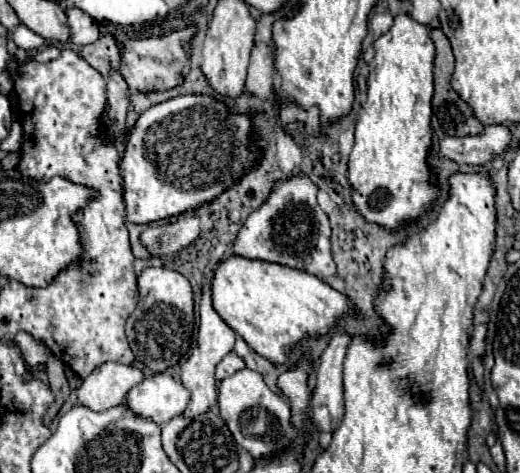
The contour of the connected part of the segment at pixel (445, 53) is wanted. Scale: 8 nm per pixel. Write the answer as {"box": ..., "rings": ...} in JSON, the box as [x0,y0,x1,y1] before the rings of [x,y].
{"box":[430,17,484,137],"rings":[[[438,17],[432,19],[430,23],[430,37],[436,45],[436,59],[434,59],[434,97],[432,97],[432,121],[434,121],[434,133],[438,137],[444,137],[444,135],[452,135],[452,137],[466,137],[466,135],[480,135],[484,131],[482,123],[474,117],[470,105],[466,101],[460,99],[460,95],[450,87],[450,77],[452,77],[452,71],[454,71],[454,55],[452,55],[452,49],[450,49],[450,41],[448,37],[442,33],[442,27],[440,27],[440,21]]]}

